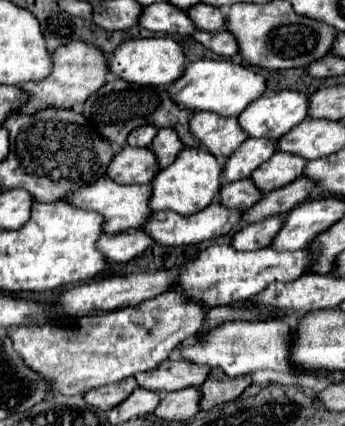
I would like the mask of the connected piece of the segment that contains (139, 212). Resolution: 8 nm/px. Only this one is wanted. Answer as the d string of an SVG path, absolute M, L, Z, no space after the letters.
M100 178L98 182L92 182L90 186L84 186L78 190L78 194L70 194L70 198L64 198L72 206L78 206L82 210L98 212L104 216L104 232L120 232L128 228L140 228L142 222L148 218L150 208L148 208L148 198L150 198L150 186L120 186L108 178Z

